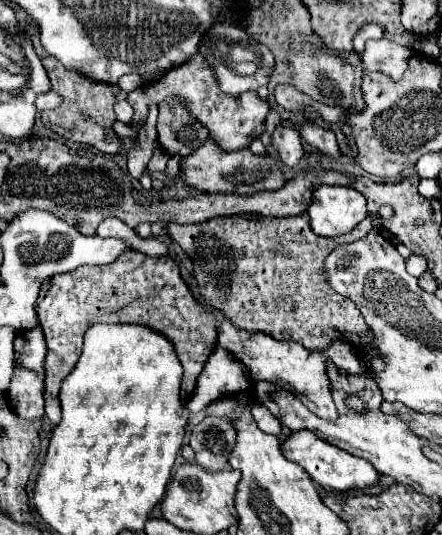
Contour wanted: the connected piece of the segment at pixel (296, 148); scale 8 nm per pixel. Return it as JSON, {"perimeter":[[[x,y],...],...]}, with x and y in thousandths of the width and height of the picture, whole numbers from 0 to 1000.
{"perimeter":[[[624,237],[624,245],[615,249],[615,271],[629,279],[633,297],[652,312],[670,308],[688,293],[688,279],[679,271],[674,245],[661,237]]]}

